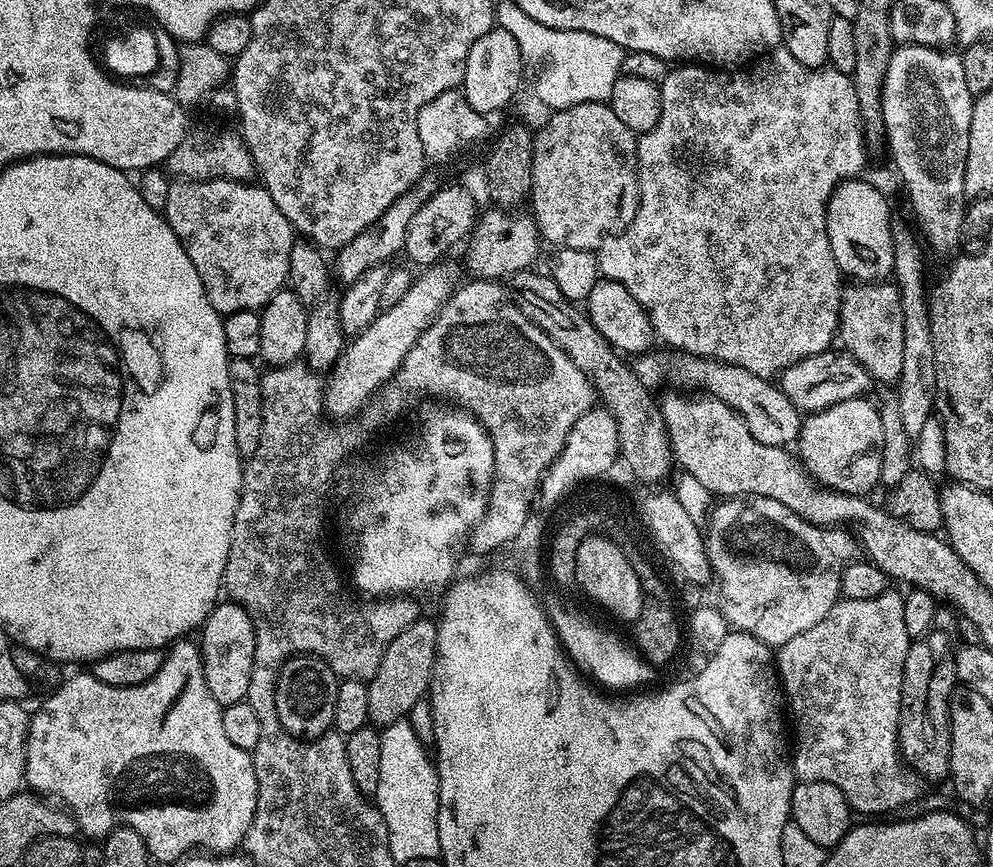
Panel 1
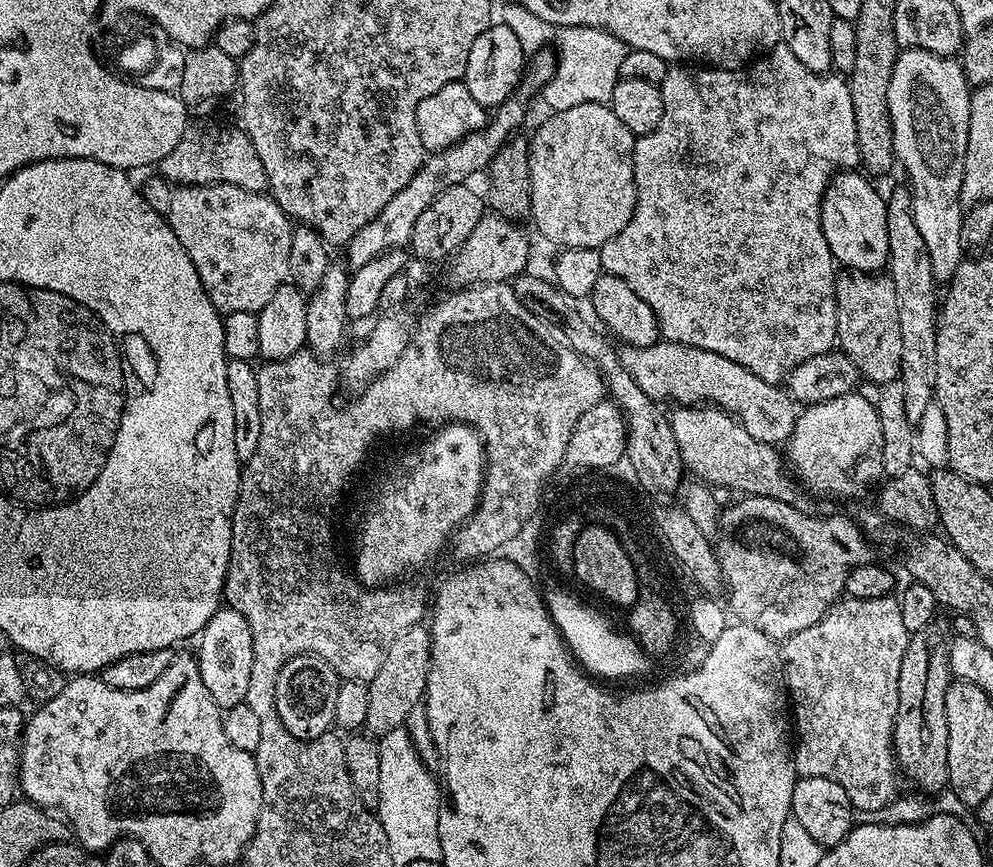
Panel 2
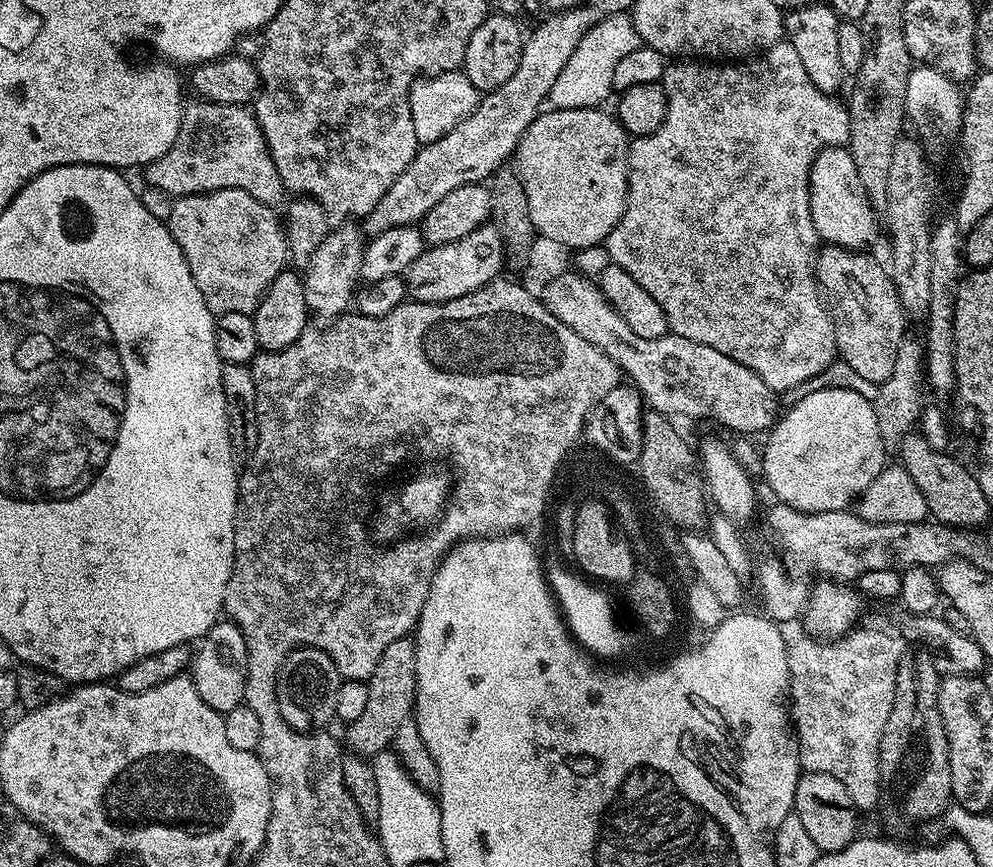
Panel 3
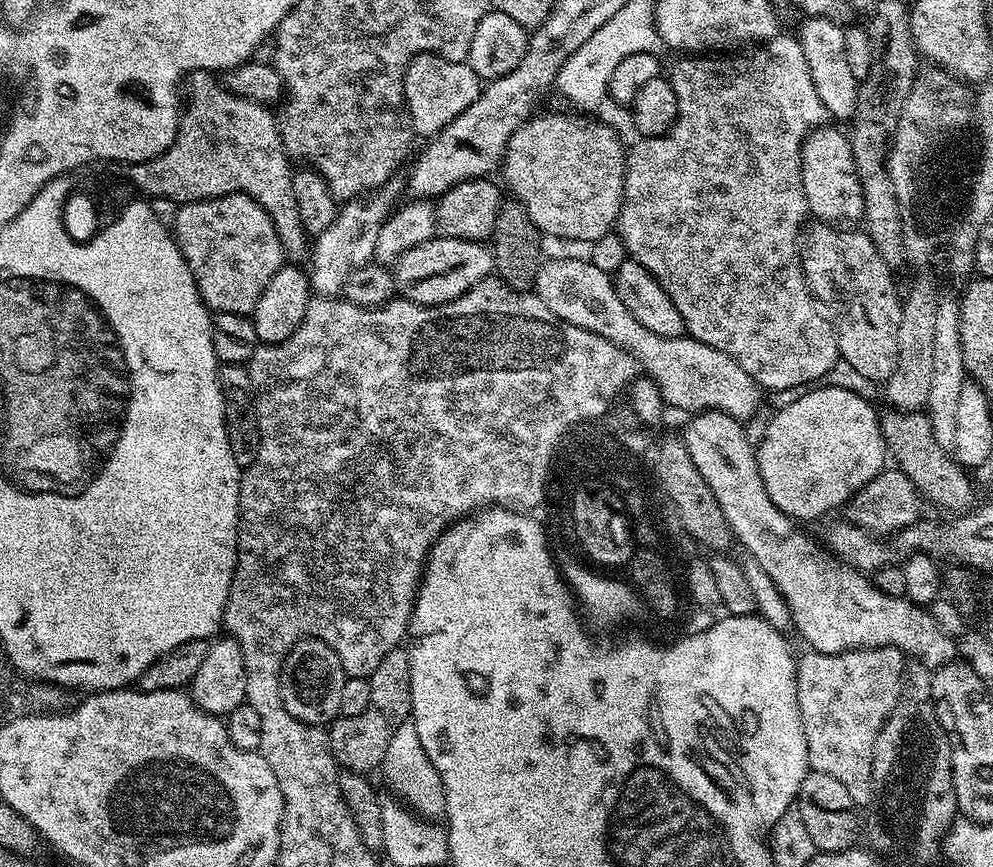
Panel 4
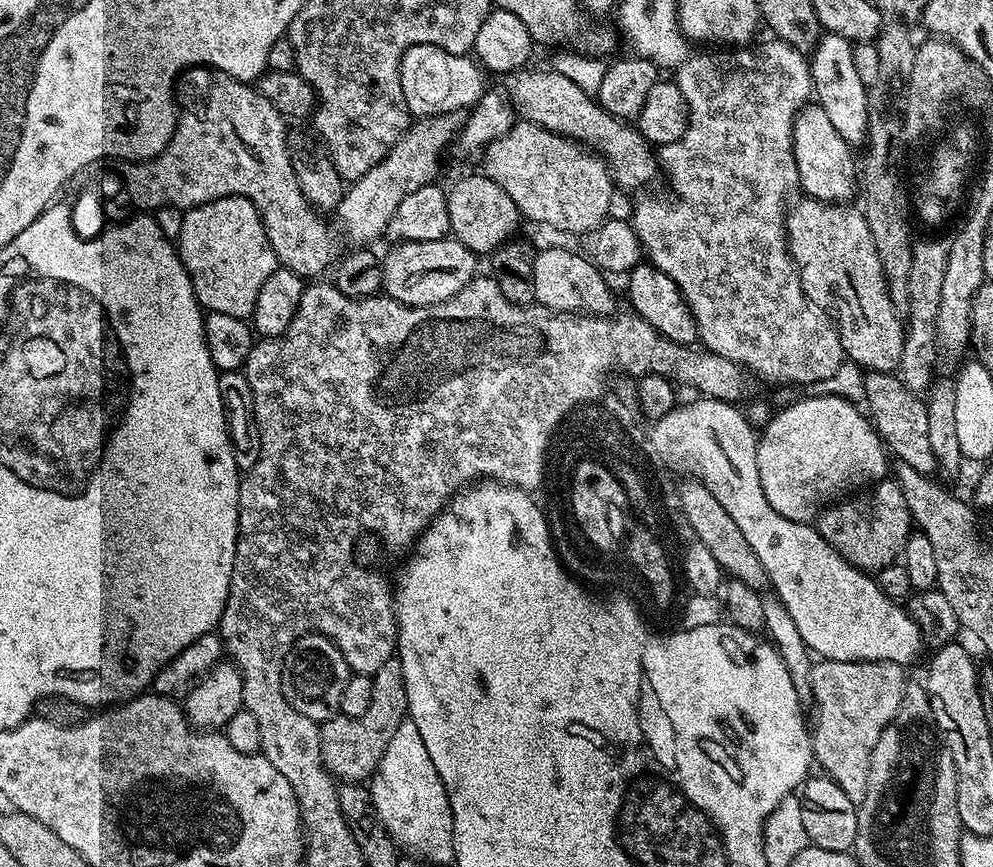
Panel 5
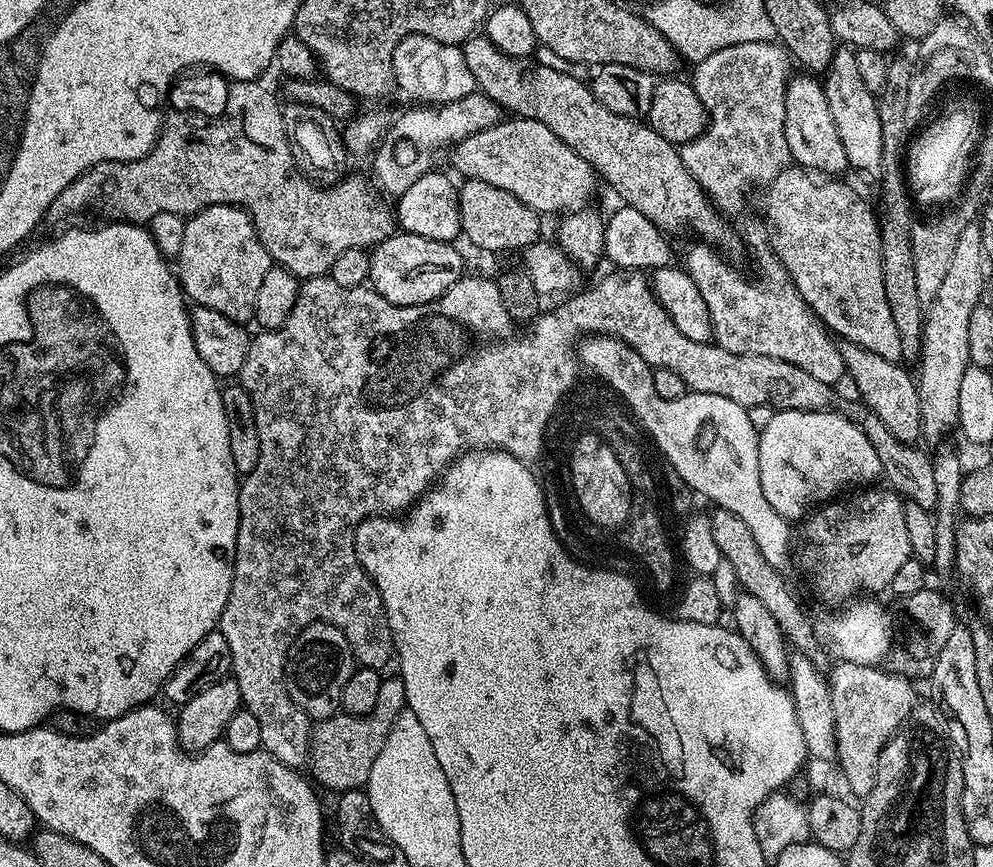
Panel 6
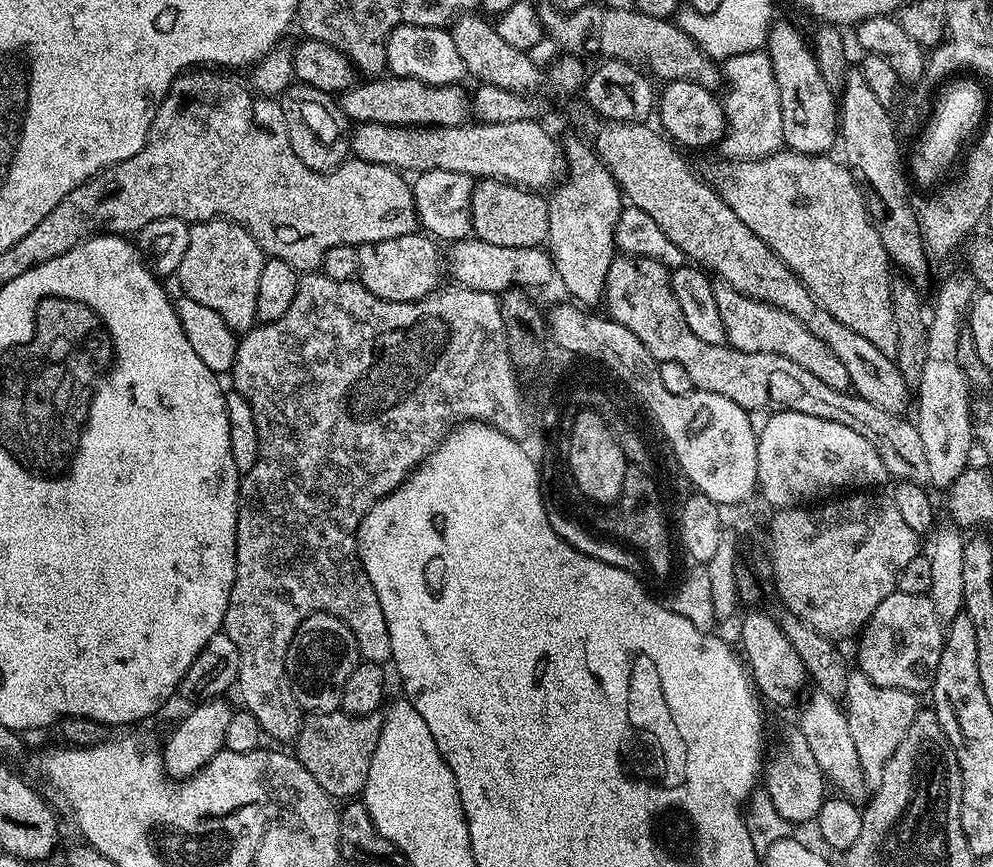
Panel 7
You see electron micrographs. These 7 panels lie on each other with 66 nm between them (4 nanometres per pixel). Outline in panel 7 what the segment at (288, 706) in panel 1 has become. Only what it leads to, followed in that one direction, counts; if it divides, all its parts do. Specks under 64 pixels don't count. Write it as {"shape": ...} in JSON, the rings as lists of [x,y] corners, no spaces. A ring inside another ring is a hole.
{"shape":[[[329,612],[307,616],[298,626],[284,659],[286,684],[292,687],[292,696],[297,700],[293,701],[308,714],[337,711],[342,702],[342,686],[346,686],[346,678],[354,674],[361,660],[350,626]]]}

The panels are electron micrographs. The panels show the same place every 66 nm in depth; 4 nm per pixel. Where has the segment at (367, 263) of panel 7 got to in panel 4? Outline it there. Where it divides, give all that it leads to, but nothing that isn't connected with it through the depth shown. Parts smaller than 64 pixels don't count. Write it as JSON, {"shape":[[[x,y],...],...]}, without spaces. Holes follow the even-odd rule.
{"shape":[[[442,235],[406,250],[394,265],[397,293],[405,300],[426,305],[450,302],[489,279],[493,272],[492,249],[487,243]]]}

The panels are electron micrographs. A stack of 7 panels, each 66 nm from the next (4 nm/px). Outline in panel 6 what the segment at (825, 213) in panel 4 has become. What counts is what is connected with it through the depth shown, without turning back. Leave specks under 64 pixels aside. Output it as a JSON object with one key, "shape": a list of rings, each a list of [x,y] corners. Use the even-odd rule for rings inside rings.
{"shape":[[[812,74],[793,75],[786,92],[786,146],[789,157],[799,167],[816,174],[836,178],[849,171],[846,150],[842,150],[842,138],[838,138],[838,126],[830,114],[830,102],[826,102],[823,83]]]}

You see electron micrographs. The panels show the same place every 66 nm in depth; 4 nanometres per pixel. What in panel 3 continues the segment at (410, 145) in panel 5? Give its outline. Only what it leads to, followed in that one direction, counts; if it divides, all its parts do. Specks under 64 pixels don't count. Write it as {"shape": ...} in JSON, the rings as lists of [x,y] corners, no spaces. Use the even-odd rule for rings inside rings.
{"shape":[[[344,222],[329,231],[326,242],[318,246],[314,258],[308,263],[303,273],[304,289],[306,290],[306,306],[317,321],[331,322],[339,320],[349,311],[354,297],[358,291],[360,280],[360,267],[364,257],[366,237],[359,227],[352,222]]]}

